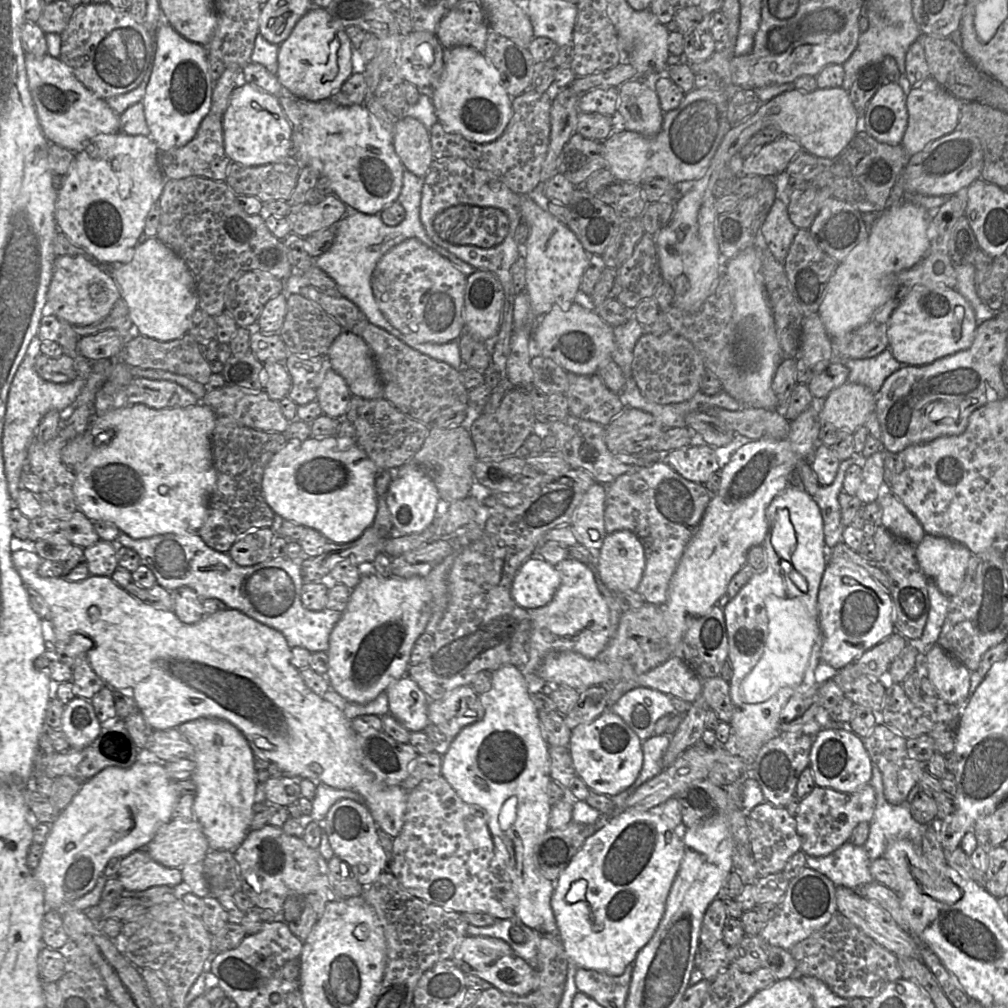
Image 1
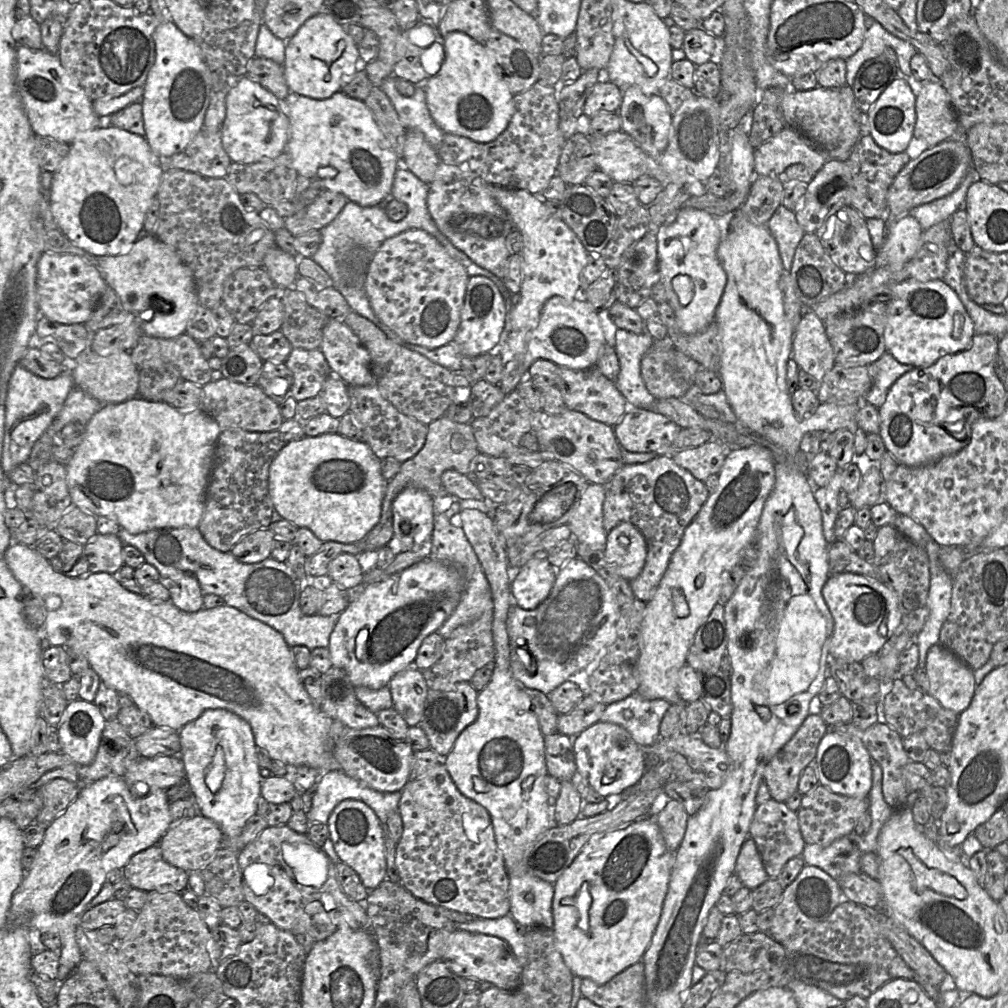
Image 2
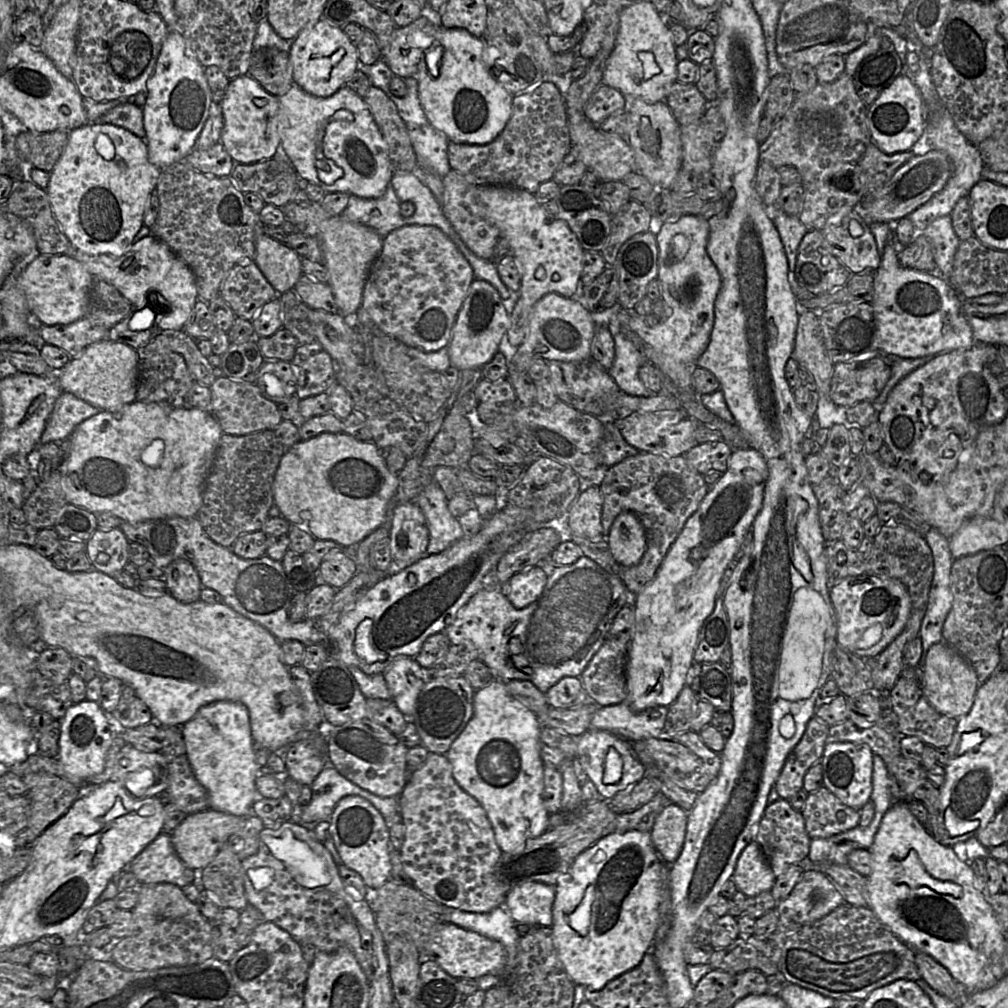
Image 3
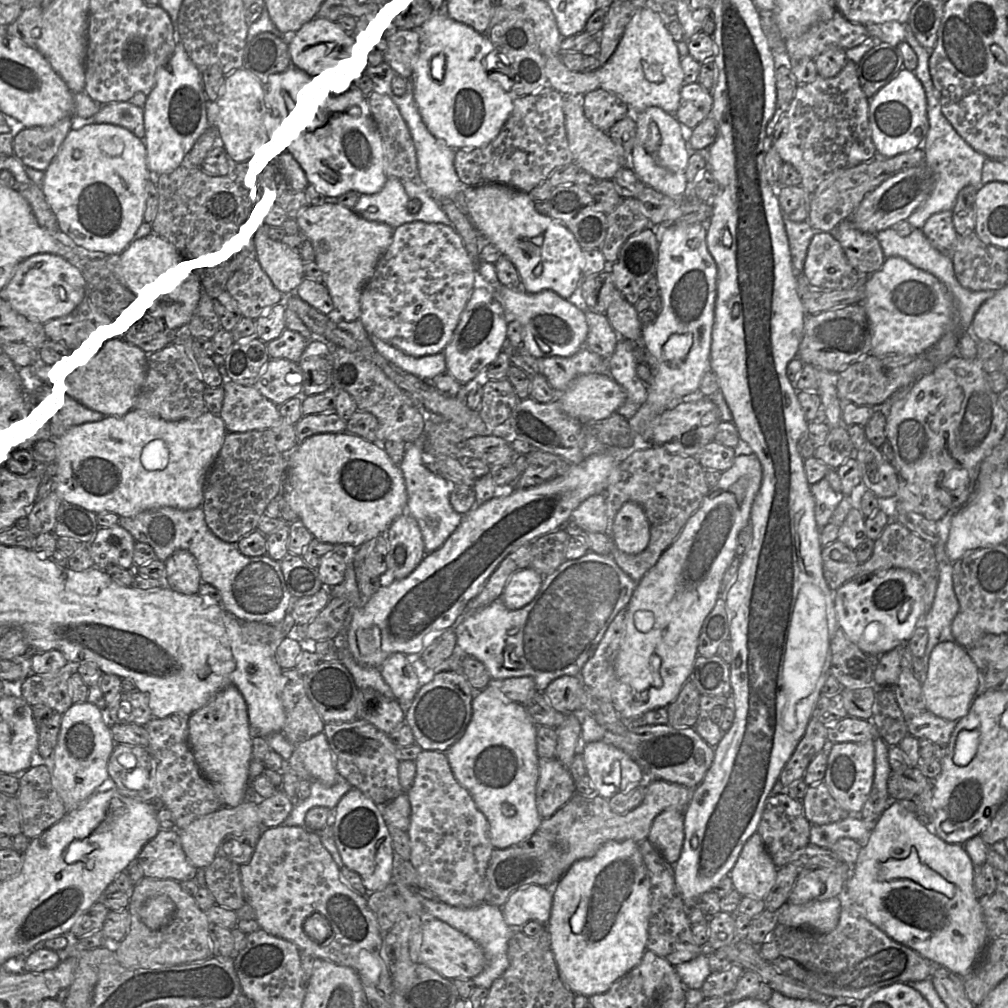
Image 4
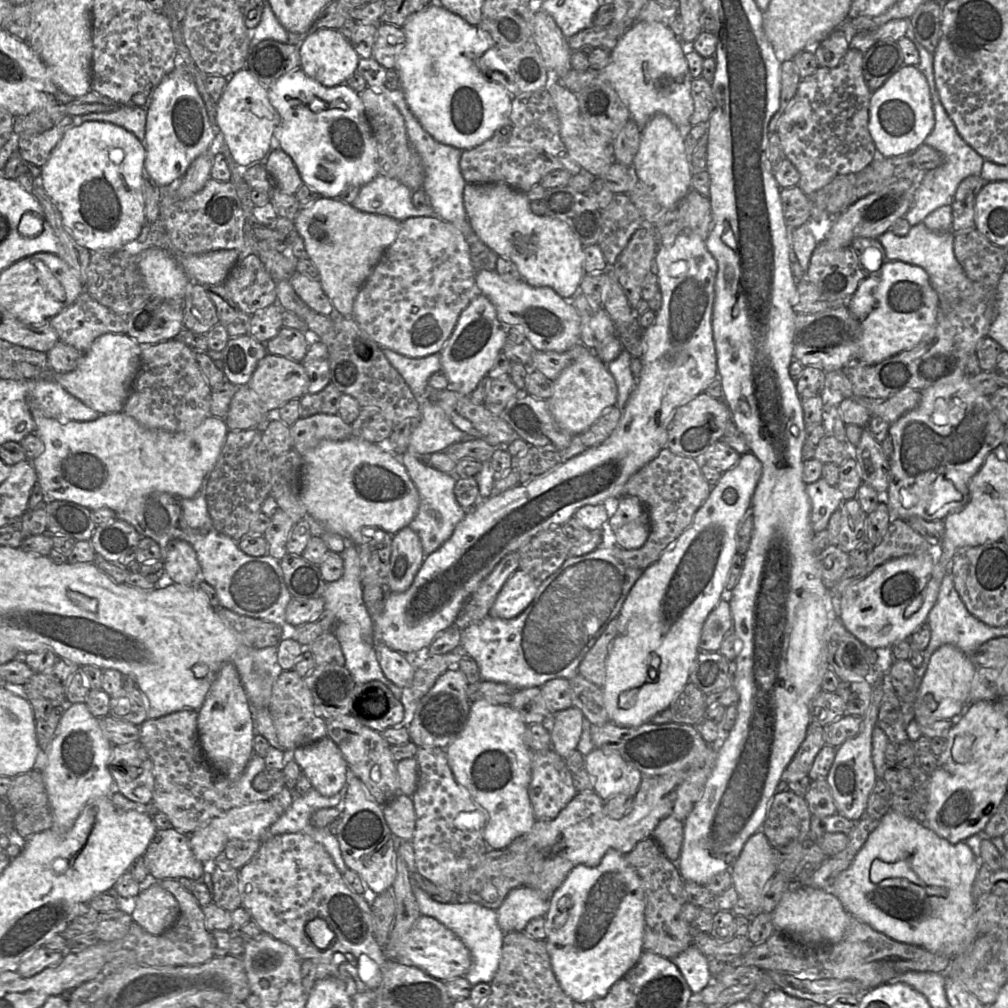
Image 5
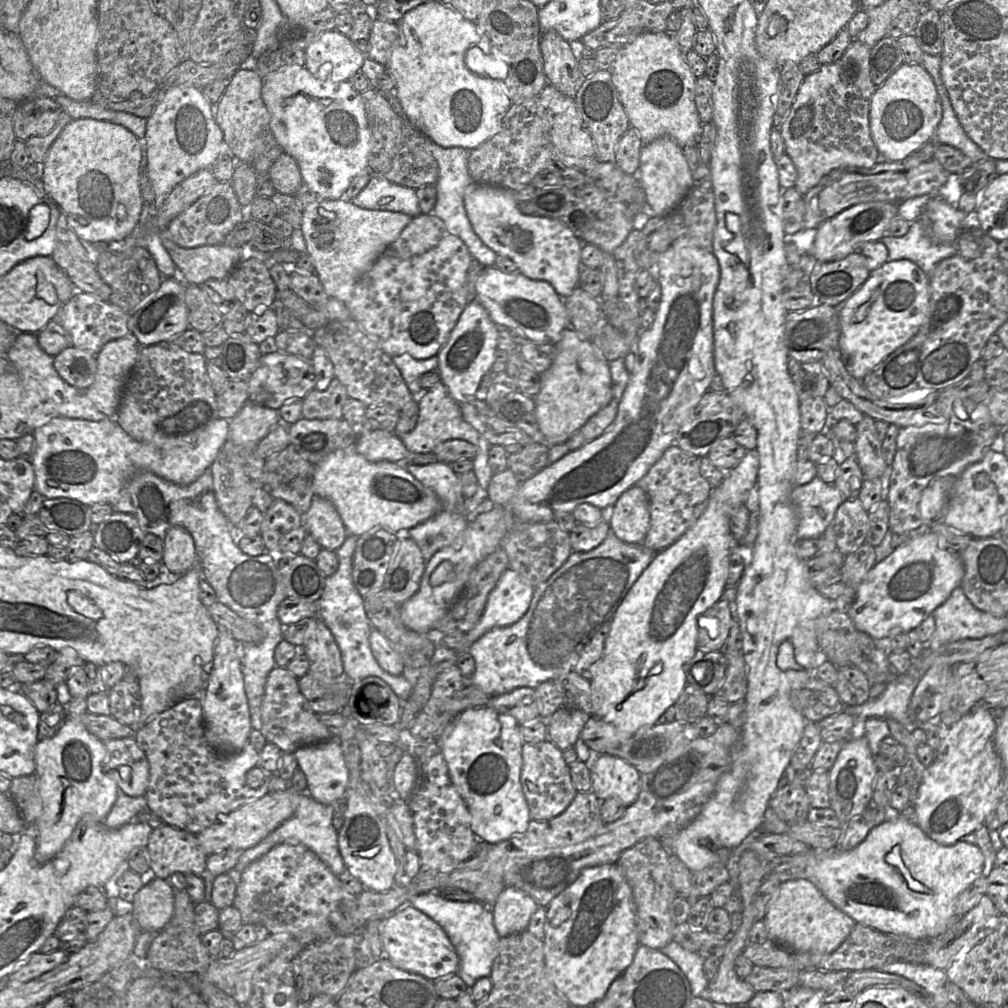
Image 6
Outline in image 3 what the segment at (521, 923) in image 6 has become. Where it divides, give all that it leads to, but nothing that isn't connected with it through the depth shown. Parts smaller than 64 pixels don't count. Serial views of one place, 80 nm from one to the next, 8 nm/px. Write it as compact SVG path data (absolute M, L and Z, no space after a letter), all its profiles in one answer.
M528 881L507 893L503 907L515 923L551 927L554 899L555 886Z

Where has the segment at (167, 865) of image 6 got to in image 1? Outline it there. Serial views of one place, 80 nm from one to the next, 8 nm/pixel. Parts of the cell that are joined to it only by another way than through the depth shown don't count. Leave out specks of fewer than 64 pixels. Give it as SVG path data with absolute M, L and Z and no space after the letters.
M145 848L123 857L116 877L125 892L144 891L155 886L185 890L181 869L161 865L150 857Z

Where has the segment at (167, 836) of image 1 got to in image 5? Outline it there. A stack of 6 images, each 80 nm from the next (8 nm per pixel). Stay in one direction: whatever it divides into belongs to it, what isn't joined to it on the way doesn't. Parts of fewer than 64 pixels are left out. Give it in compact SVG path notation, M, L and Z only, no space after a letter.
M261 800L250 804L236 807L227 812L212 818L202 827L195 830L189 835L191 849L197 860L203 864L210 865L222 852L228 841L233 839L241 840L263 840L268 829L274 824L279 814L275 809L272 800Z

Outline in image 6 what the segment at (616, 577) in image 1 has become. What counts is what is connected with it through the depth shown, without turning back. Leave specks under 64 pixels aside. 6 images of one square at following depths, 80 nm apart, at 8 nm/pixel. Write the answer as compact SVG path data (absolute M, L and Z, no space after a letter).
M638 485L625 491L614 504L612 519L608 522L611 532L627 544L640 544L650 528L650 507L646 492Z

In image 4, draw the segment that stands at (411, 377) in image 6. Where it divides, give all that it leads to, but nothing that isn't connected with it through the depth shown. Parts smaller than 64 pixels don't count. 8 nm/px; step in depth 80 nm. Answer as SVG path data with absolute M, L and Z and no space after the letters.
M369 335L376 350L387 360L424 381L432 381L446 368L444 352L415 357L408 355L380 338Z

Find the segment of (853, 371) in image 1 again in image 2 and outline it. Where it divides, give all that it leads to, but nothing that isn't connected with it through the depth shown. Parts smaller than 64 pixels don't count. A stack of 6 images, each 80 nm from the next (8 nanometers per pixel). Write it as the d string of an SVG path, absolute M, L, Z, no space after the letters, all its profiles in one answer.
M885 352L877 361L868 365L872 378L872 388L865 396L865 400L880 408L887 397L891 386L906 372L913 370L912 365L899 363L890 353Z

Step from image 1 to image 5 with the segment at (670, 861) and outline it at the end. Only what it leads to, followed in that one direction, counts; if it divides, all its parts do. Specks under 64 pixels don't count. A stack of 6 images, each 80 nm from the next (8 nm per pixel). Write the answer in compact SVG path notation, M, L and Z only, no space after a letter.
M610 849L596 867L576 865L549 897L544 928L552 970L562 990L574 1002L589 1005L605 997L644 951L644 893L625 855Z

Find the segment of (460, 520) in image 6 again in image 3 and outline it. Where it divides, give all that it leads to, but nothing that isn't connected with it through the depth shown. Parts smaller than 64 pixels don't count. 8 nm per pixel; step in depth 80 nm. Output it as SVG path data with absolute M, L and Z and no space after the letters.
M434 480L413 500L422 510L429 529L427 554L438 554L464 536L458 518L448 509L449 499Z

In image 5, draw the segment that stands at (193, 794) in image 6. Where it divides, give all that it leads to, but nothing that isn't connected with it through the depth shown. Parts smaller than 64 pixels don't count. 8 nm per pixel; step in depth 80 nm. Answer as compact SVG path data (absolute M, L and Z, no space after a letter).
M182 710L157 719L147 719L139 726L139 741L153 762L154 791L152 803L167 815L173 828L190 835L212 818L228 810L252 802L270 800L283 787L271 786L267 791L254 789L254 777L267 770L264 758L251 757L243 775L232 781L214 771L204 758L198 737L198 711Z

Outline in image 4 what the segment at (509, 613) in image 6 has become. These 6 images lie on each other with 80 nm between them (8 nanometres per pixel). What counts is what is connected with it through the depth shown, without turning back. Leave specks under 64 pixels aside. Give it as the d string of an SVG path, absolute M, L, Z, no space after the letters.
M532 568L519 570L511 575L501 601L509 610L518 610L529 604L537 595L544 577Z

